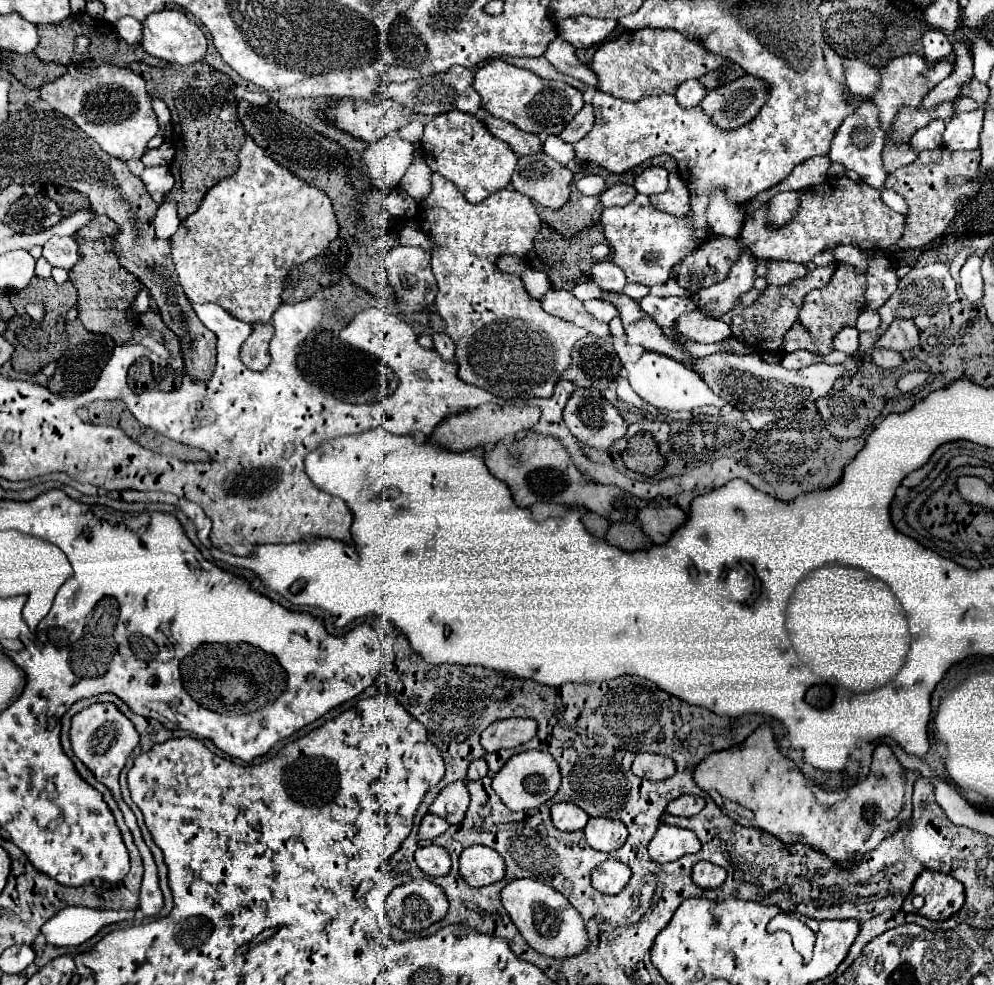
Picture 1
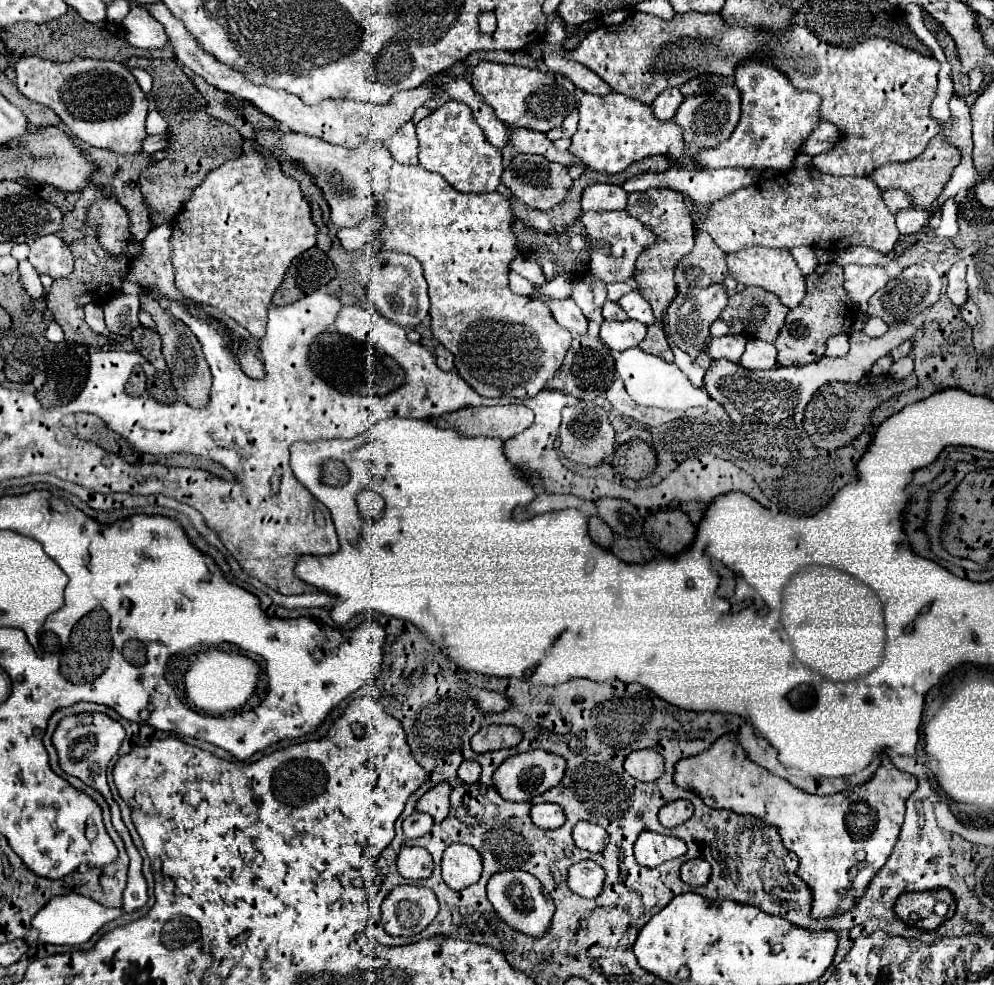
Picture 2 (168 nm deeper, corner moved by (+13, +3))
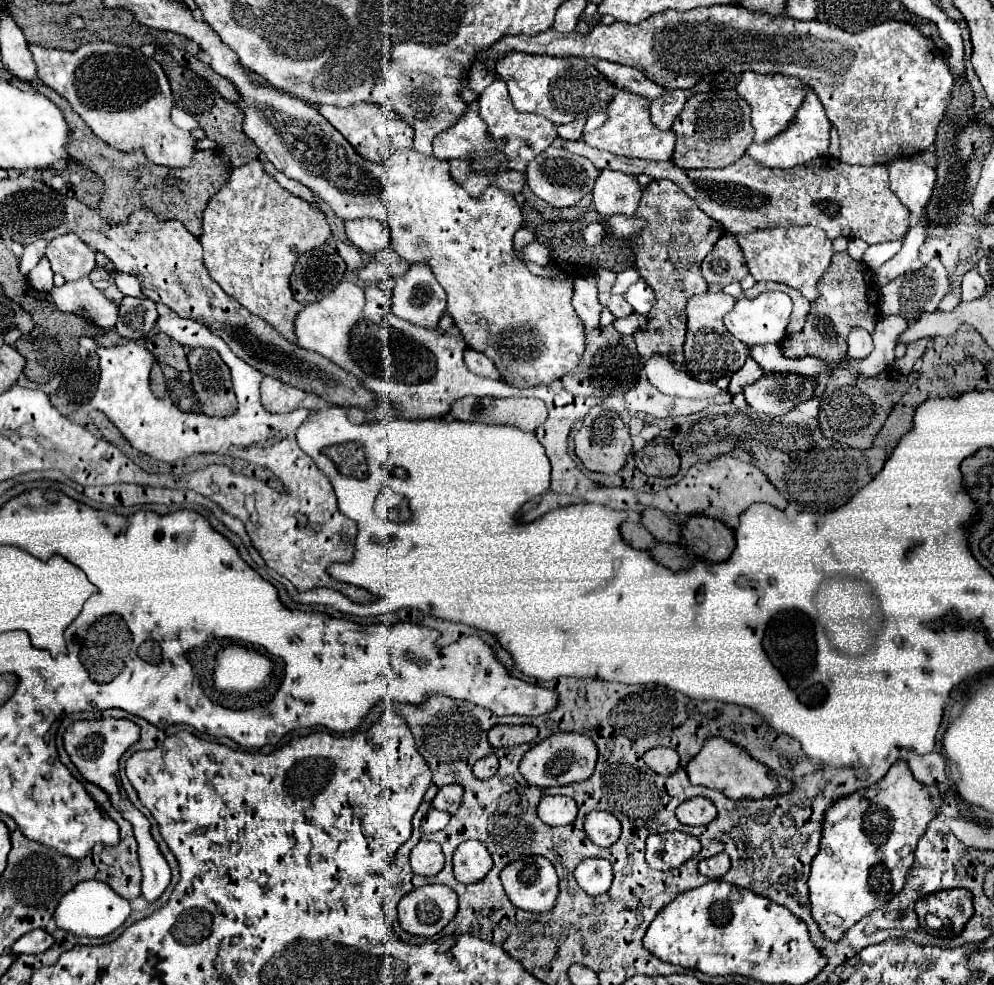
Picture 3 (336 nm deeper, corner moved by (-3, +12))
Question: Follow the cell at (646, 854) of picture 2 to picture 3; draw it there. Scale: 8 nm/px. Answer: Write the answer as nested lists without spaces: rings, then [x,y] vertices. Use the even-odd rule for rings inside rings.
[[[672,831],[672,833],[652,833],[646,839],[646,863],[652,869],[668,871],[680,867],[686,859],[700,851],[700,841],[692,835]]]

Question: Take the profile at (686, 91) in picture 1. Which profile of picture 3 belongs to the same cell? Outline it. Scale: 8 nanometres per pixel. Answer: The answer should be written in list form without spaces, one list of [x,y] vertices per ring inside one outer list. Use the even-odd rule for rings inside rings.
[[[666,91],[664,95],[660,95],[660,99],[654,99],[650,103],[650,117],[652,123],[660,129],[670,129],[676,115],[680,115],[684,103],[688,101],[686,91]]]

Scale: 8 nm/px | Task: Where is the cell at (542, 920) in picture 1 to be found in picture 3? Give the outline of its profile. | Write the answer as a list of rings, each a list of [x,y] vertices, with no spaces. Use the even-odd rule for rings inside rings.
[[[526,857],[506,865],[500,873],[508,899],[530,913],[552,911],[558,897],[558,875],[544,857]]]

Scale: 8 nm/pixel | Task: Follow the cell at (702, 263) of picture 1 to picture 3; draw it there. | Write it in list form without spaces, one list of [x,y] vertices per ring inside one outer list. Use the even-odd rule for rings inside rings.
[[[726,233],[718,239],[714,249],[702,261],[702,275],[708,283],[722,287],[732,281],[742,281],[748,275],[742,249],[734,235]]]

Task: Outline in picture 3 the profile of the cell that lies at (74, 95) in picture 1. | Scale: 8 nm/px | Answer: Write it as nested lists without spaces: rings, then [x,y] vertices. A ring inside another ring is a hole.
[[[86,43],[76,51],[30,45],[30,51],[34,55],[38,79],[60,93],[108,145],[120,151],[142,149],[156,165],[190,165],[196,139],[170,121],[172,91],[158,61],[144,57],[138,49],[114,43]]]

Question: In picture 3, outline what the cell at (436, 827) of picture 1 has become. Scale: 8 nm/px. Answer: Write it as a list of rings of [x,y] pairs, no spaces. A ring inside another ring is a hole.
[[[430,807],[428,813],[426,813],[426,817],[422,819],[422,831],[424,831],[424,833],[440,831],[440,829],[444,829],[444,827],[448,825],[448,821],[450,821],[450,813],[438,811],[438,809]]]

